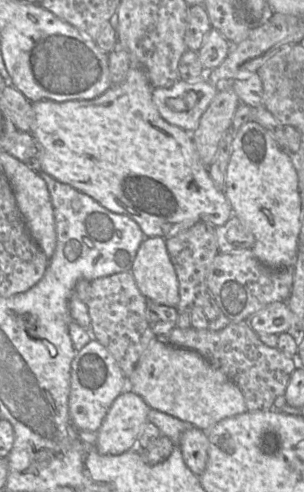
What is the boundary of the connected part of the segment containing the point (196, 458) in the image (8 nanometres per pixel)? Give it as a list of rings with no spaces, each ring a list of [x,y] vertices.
[[[198,428],[186,430],[180,437],[183,460],[192,473],[197,476],[200,476],[205,470],[208,447],[209,440],[206,434]]]

